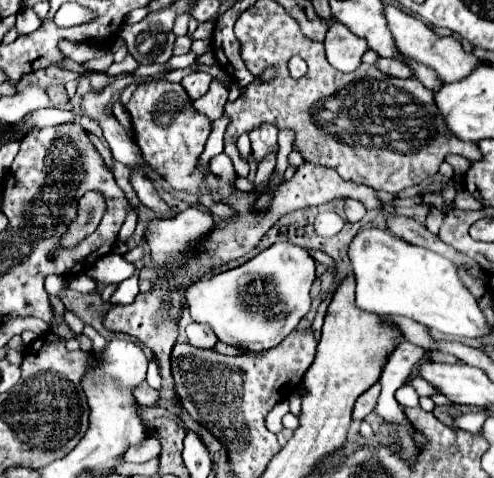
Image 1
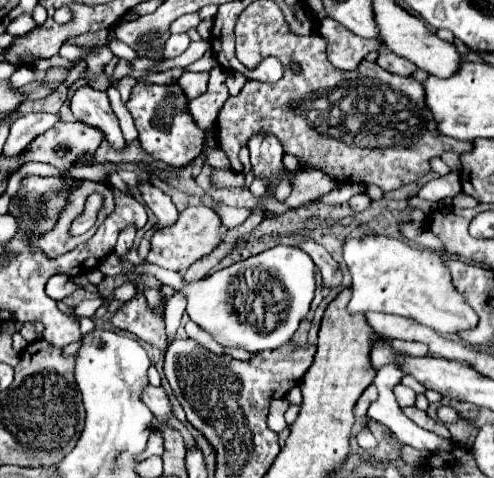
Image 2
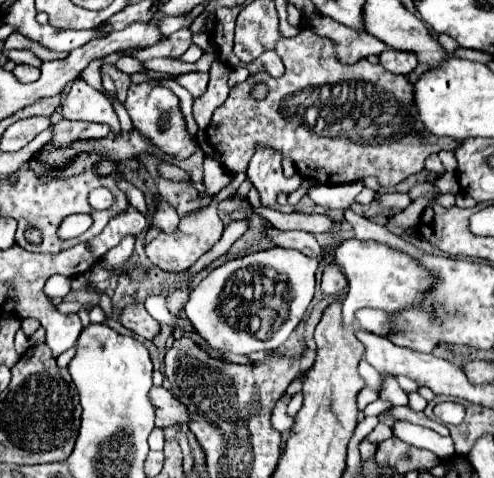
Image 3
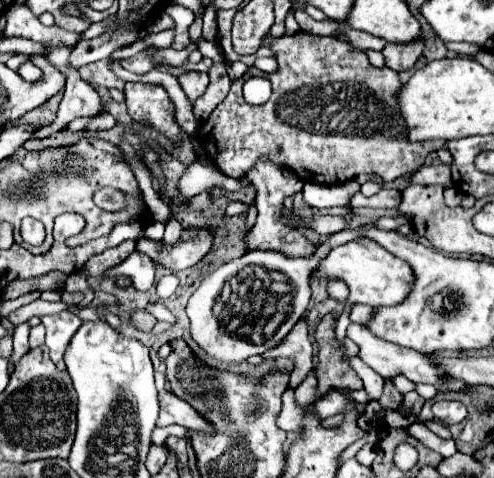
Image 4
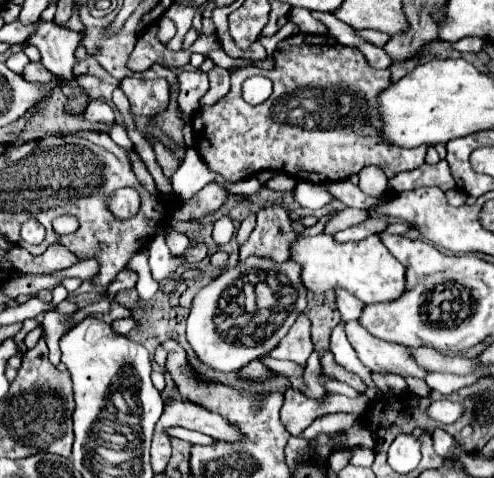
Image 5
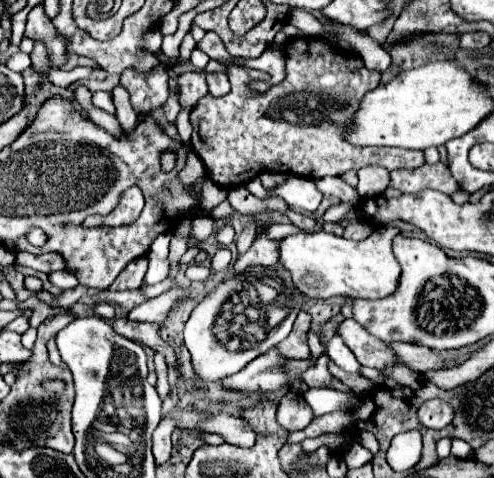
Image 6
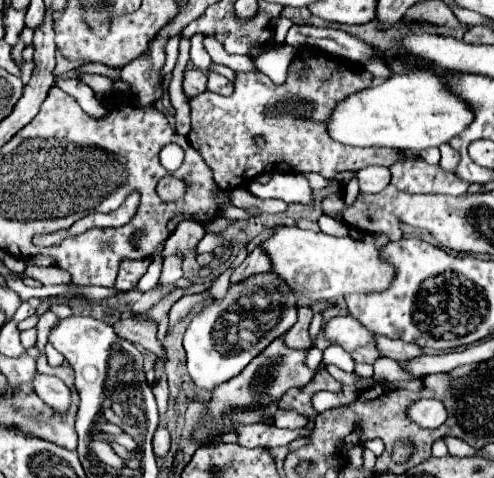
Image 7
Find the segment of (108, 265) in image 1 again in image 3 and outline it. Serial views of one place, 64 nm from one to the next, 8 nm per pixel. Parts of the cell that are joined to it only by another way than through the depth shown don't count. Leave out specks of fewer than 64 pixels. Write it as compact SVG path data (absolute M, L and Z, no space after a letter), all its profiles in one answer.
M270 248L262 252L248 254L244 258L236 258L226 262L220 268L214 268L196 288L190 292L190 300L186 304L186 316L194 324L198 336L206 342L212 352L228 352L228 354L250 354L256 350L276 350L282 346L298 322L304 318L306 308L314 296L314 274L320 266L320 260L312 260L296 250L288 248Z

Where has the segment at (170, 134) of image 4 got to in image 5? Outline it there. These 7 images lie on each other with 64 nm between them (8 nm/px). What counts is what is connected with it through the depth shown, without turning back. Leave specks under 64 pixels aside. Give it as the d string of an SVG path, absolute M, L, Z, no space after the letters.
M124 78L120 88L130 100L132 114L156 116L156 114L166 112L168 108L168 82L166 80Z

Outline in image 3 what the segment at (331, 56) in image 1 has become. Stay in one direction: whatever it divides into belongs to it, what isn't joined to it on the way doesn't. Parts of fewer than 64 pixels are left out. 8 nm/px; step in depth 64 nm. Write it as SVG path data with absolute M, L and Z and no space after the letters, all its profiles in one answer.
M322 14L308 16L306 24L312 32L316 32L336 44L336 58L342 64L356 64L358 60L362 60L370 54L378 56L386 48L386 44L378 42L378 38L374 38L372 34L360 34Z

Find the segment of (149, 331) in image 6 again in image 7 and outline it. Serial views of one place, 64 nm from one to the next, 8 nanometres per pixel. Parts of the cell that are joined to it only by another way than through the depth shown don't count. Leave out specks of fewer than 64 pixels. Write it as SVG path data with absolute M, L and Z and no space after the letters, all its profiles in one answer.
M118 320L114 324L114 332L120 336L120 338L126 338L134 344L140 344L144 346L146 350L154 352L156 356L166 356L166 350L162 346L162 342L156 338L156 330L158 326L156 324L150 324L150 322L136 322L136 320Z

